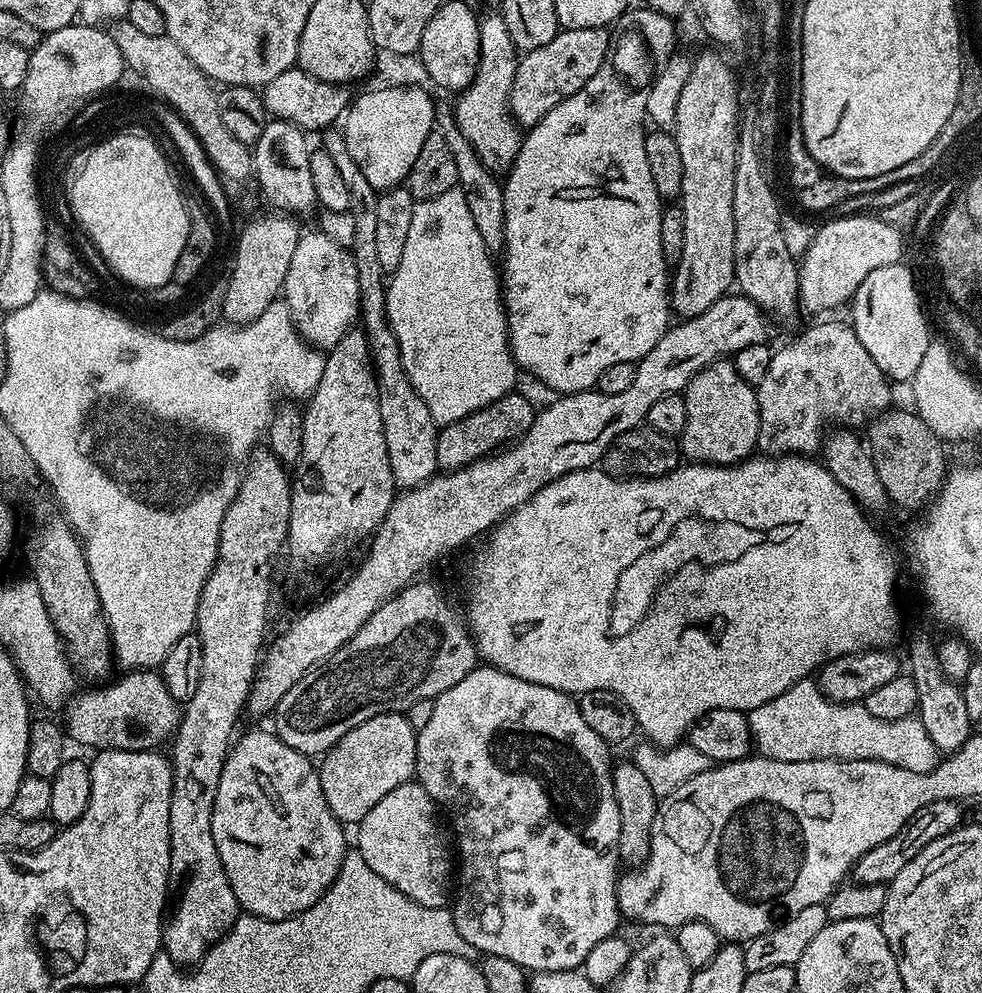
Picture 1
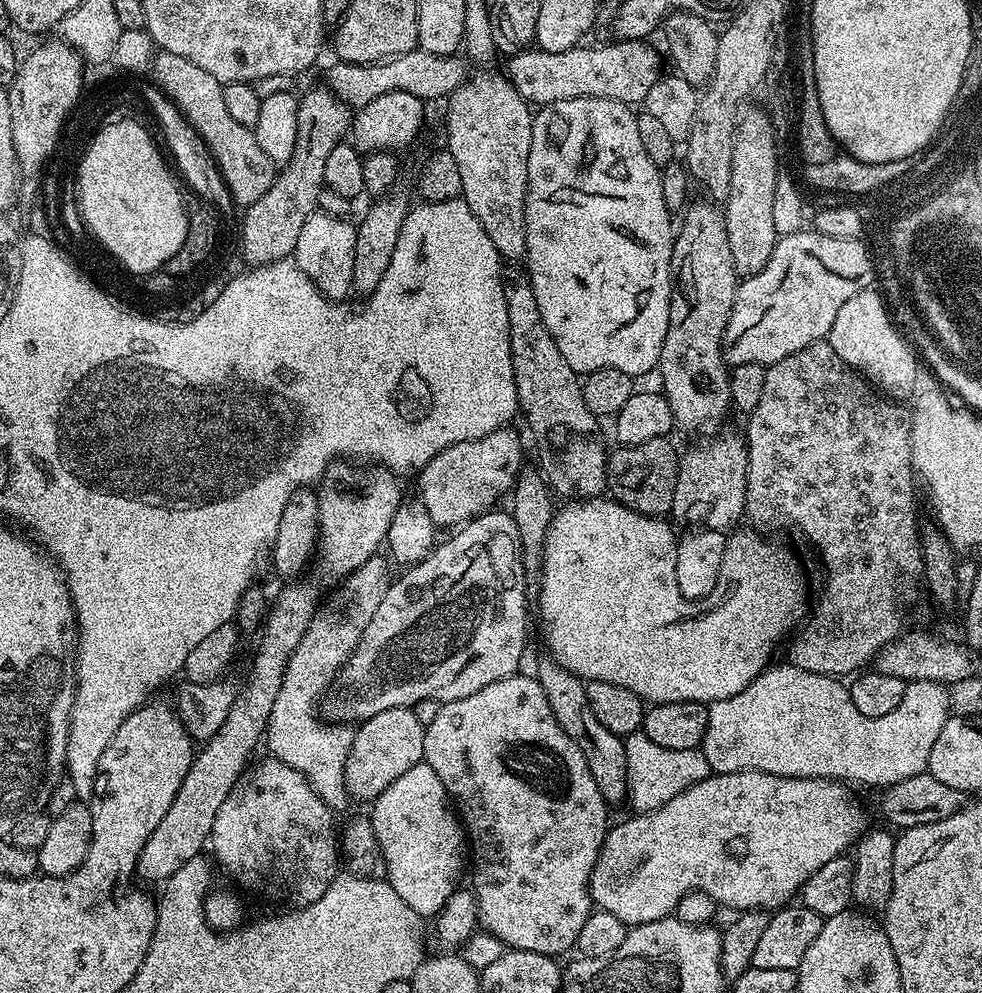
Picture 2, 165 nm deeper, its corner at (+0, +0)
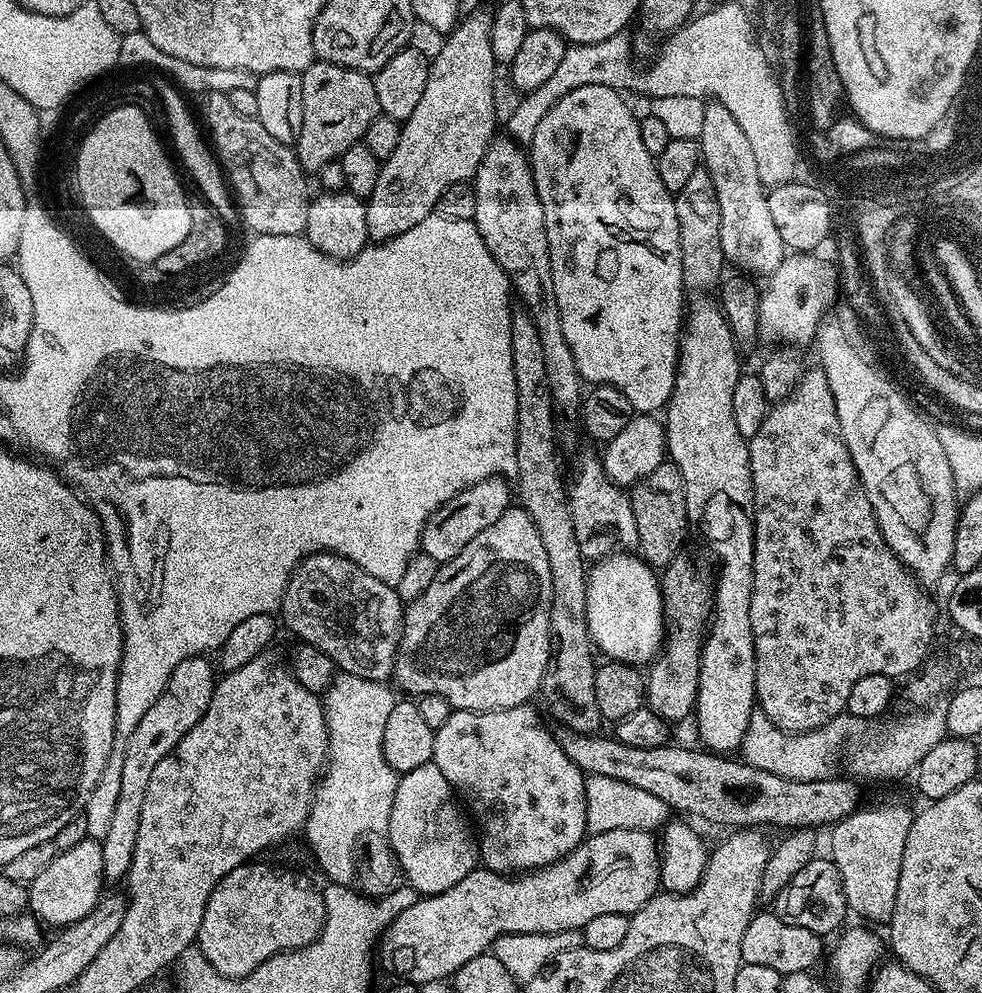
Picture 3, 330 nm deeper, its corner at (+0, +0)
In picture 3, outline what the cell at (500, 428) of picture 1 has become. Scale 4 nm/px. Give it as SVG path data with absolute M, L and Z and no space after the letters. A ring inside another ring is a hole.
M491 476L466 490L462 490L454 498L440 505L438 510L430 514L426 526L420 535L419 551L424 552L430 558L434 558L437 565L450 562L462 554L462 549L470 543L486 526L494 526L502 514L513 503L514 492L509 481L503 476Z

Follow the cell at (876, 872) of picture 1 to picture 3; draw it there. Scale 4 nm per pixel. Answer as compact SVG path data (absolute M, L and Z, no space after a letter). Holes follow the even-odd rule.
M817 858L802 866L802 870L798 870L798 874L794 874L794 878L790 878L790 882L786 882L786 886L776 895L774 911L782 922L814 930L814 934L822 938L827 937L827 932L835 933L845 923L844 915L848 916L850 912L843 892L843 880L835 862L831 858Z

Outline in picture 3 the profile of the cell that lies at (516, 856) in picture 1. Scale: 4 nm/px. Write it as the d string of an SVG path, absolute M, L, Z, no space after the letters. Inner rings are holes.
M531 703L510 706L502 710L490 710L489 712L461 712L453 711L450 718L446 718L446 726L435 729L434 754L432 763L442 770L442 775L446 777L446 782L450 782L452 791L466 805L471 819L480 823L480 828L484 831L478 840L478 856L483 867L492 872L502 872L505 874L523 874L529 870L545 868L547 864L558 862L566 854L575 850L582 841L586 839L588 823L586 822L586 790L584 789L585 773L580 771L580 767L570 758L566 758L566 750L562 750L559 739L550 729L544 725L544 720L532 709Z

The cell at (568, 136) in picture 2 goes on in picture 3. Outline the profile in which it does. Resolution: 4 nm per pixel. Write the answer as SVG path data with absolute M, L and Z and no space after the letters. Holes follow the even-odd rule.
M582 86L578 90L570 90L558 101L538 122L538 130L534 130L534 138L530 145L530 163L534 174L534 186L538 190L538 198L542 202L546 242L550 254L550 270L554 274L554 294L558 294L558 314L562 314L562 334L566 334L566 346L570 346L570 354L574 354L576 365L580 371L581 381L589 385L609 384L622 394L626 394L626 402L630 402L633 413L656 414L667 405L672 387L676 381L676 361L680 359L680 337L682 321L686 316L686 289L682 278L682 258L680 257L680 239L678 238L678 214L673 193L662 186L662 178L658 178L656 161L642 146L640 121L637 113L628 109L621 93L615 88L606 86Z

